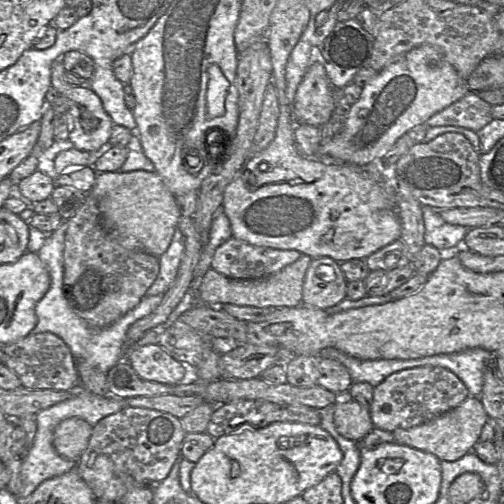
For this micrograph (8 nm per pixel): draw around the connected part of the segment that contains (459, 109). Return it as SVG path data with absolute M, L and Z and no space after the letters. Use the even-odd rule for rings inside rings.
M468 92L461 99L437 112L423 125L456 126L478 132L491 122L491 105L482 100L476 93Z

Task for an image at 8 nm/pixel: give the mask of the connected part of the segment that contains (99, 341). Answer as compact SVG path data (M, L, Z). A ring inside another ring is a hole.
M63 220L56 230L47 235L44 244L37 251L48 269L50 287L35 306L37 323L32 333L54 333L67 344L76 360L85 361L91 367L106 374L118 362L126 360L126 333L129 327L137 320L151 314L160 305L163 295L145 295L132 310L111 325L101 329L91 327L70 309L63 295L63 250L66 230L67 221Z

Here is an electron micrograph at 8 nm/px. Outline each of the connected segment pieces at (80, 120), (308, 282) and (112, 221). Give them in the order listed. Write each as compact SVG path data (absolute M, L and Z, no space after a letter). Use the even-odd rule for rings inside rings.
M61 59L56 60L52 64L51 86L69 101L66 114L71 116L71 130L69 132L68 141L76 149L92 153L95 156L108 146L114 123L105 111L98 95L89 86L70 86L64 81L65 71Z
M330 257L314 258L304 278L302 304L331 308L347 297L347 282L339 262Z
M156 172L98 173L91 193L97 200L104 227L123 247L146 252L157 258L168 249L181 211L176 196Z

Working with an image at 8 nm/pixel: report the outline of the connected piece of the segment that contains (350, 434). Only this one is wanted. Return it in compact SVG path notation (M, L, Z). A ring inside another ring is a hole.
M354 400L336 401L333 404L333 420L341 436L356 442L374 429L369 411Z

